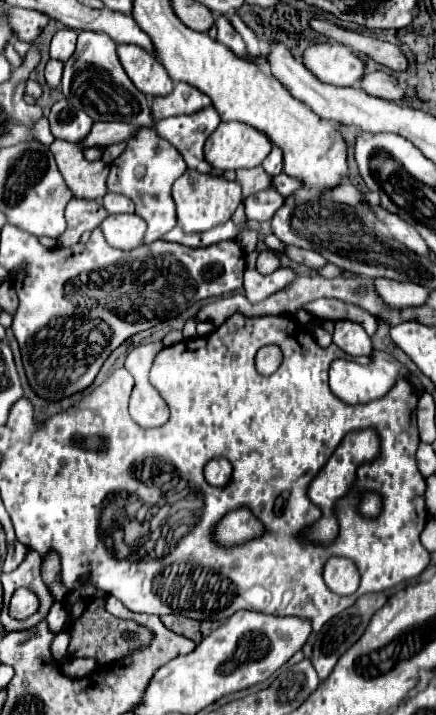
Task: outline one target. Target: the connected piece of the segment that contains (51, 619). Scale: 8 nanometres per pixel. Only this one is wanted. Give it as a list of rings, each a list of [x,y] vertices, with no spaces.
[[[55,602],[51,606],[51,610],[47,614],[47,622],[49,622],[49,630],[53,634],[59,634],[65,628],[65,624],[67,624],[67,612],[65,612],[65,608],[63,608],[61,602]]]

